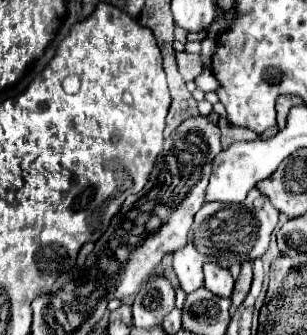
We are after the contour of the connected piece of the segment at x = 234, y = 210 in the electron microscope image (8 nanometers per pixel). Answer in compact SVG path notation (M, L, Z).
M259 188L251 190L251 194L241 204L205 202L195 216L195 222L189 230L187 244L173 254L173 270L179 278L179 286L187 294L203 286L205 262L217 262L223 268L229 268L245 260L261 258L261 254L269 248L271 232L277 226L277 222L279 222L279 210L271 206L269 198Z

